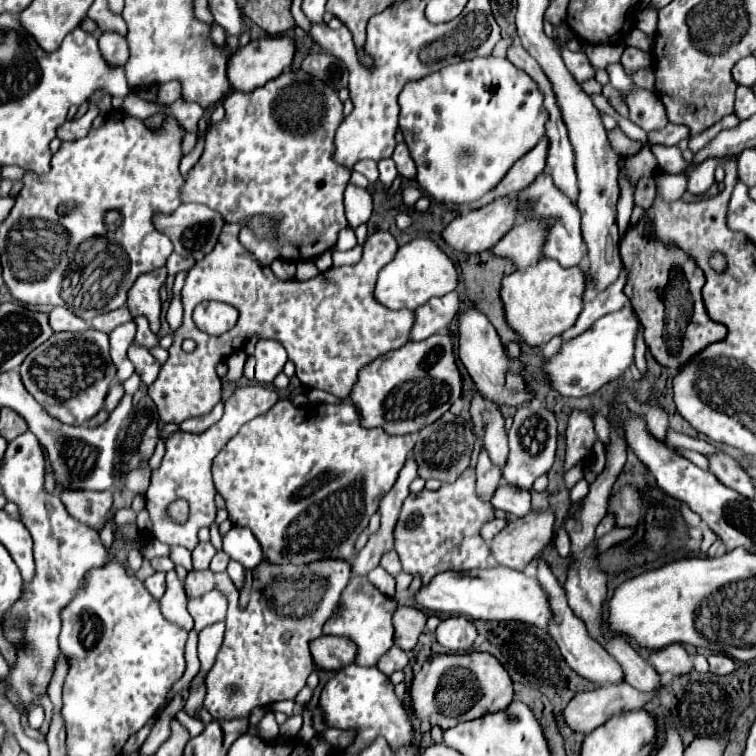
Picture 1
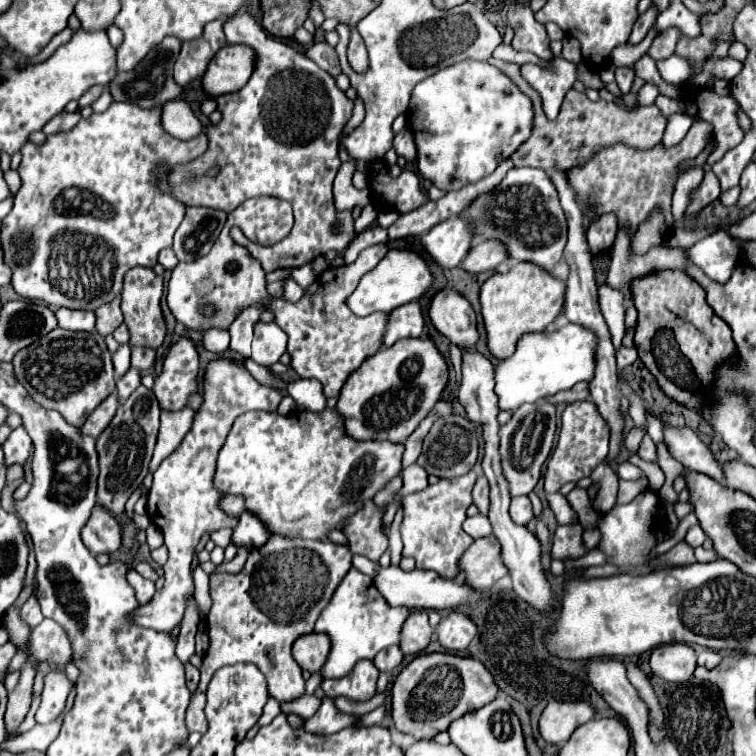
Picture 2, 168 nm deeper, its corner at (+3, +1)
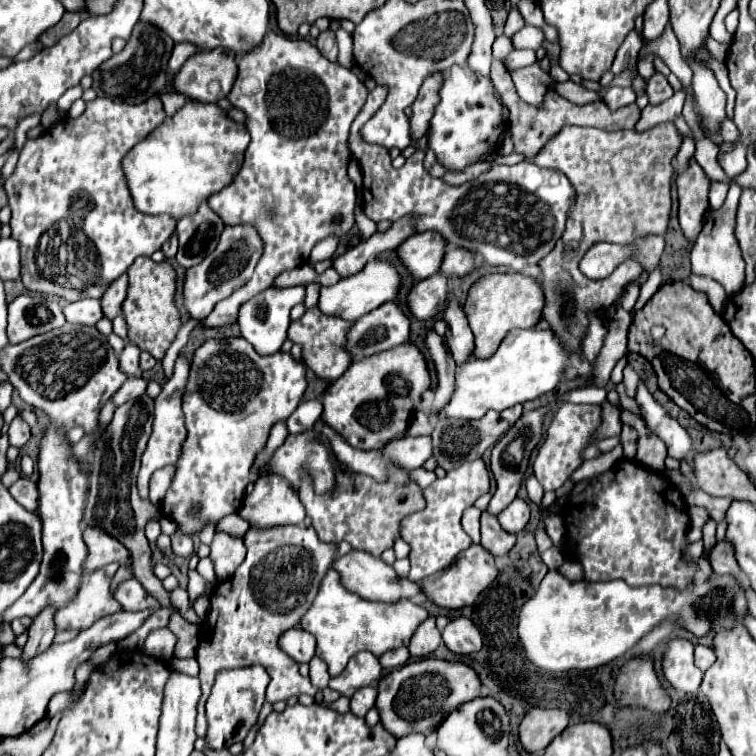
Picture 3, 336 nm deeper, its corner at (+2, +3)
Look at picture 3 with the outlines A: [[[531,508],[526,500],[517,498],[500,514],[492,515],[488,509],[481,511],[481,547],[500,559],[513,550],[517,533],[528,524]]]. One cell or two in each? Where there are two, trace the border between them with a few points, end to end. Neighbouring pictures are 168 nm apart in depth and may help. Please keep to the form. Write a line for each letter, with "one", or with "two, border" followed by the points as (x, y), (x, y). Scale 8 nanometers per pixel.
A: two, border (497, 515), (499, 524), (506, 531), (516, 534)

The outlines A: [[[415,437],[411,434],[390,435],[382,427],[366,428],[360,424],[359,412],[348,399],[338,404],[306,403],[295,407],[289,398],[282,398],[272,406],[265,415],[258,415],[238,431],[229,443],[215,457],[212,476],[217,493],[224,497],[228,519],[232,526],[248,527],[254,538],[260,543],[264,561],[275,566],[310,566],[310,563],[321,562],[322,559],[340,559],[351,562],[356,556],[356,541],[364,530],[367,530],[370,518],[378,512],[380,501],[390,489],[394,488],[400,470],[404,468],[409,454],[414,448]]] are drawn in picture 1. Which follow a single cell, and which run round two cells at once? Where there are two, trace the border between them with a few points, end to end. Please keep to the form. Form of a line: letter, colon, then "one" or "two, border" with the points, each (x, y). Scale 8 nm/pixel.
A: one

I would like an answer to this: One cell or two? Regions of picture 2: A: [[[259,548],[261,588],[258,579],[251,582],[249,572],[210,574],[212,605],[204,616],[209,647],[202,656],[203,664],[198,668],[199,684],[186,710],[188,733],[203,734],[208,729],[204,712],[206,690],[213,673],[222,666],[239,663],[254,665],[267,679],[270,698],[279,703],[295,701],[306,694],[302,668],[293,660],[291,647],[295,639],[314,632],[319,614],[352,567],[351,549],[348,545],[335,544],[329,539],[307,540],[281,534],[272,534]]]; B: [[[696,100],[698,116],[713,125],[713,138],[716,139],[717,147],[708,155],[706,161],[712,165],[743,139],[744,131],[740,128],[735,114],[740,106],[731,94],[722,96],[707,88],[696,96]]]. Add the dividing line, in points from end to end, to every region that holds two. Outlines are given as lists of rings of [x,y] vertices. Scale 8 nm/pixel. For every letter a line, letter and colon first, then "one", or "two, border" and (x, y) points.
A: one
B: one

